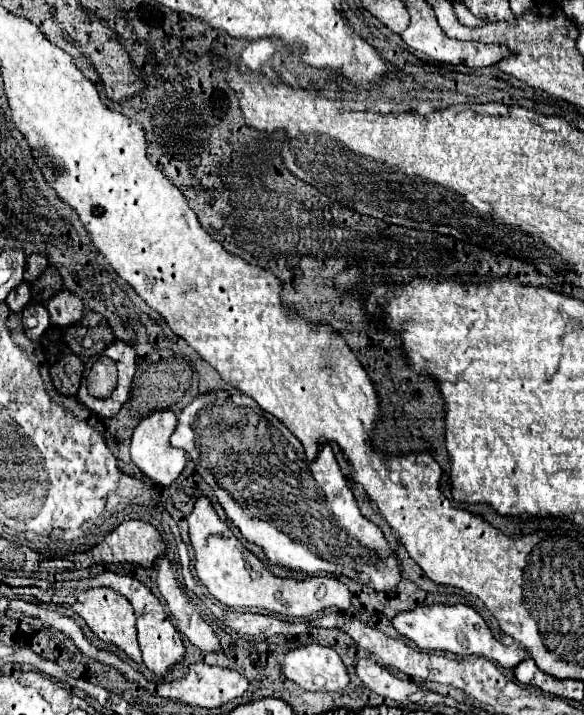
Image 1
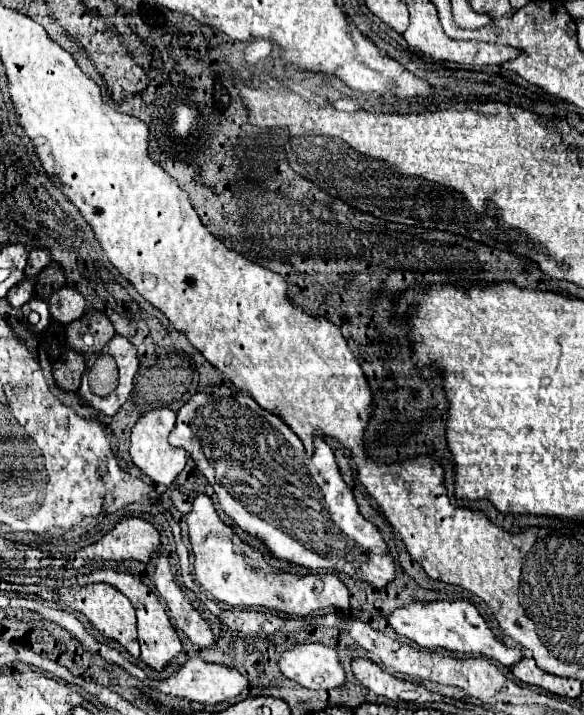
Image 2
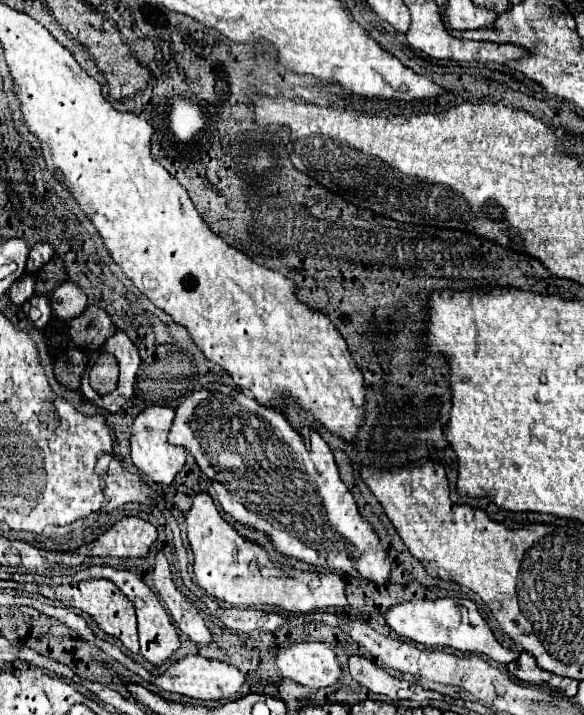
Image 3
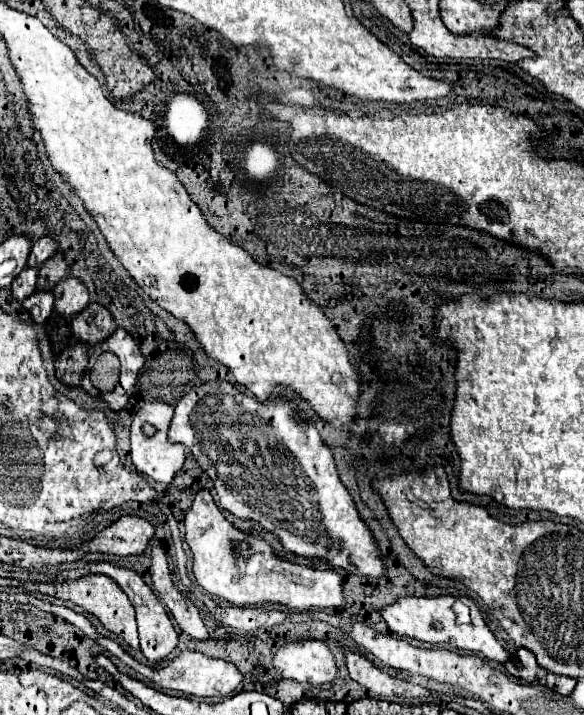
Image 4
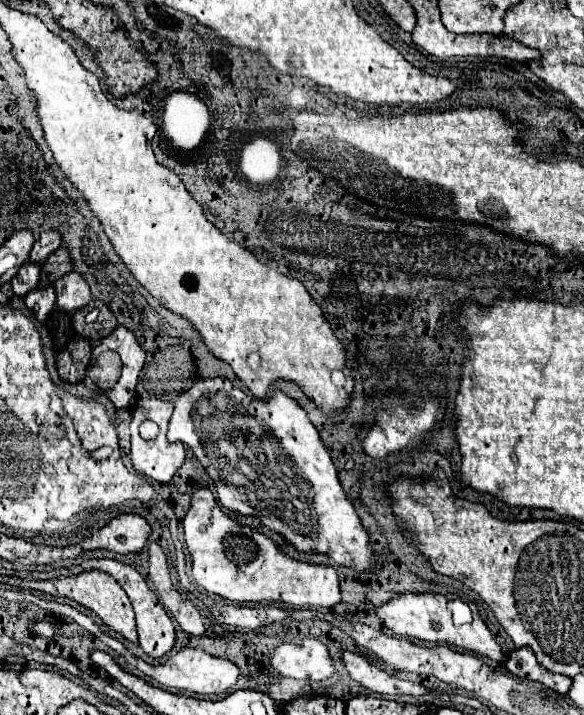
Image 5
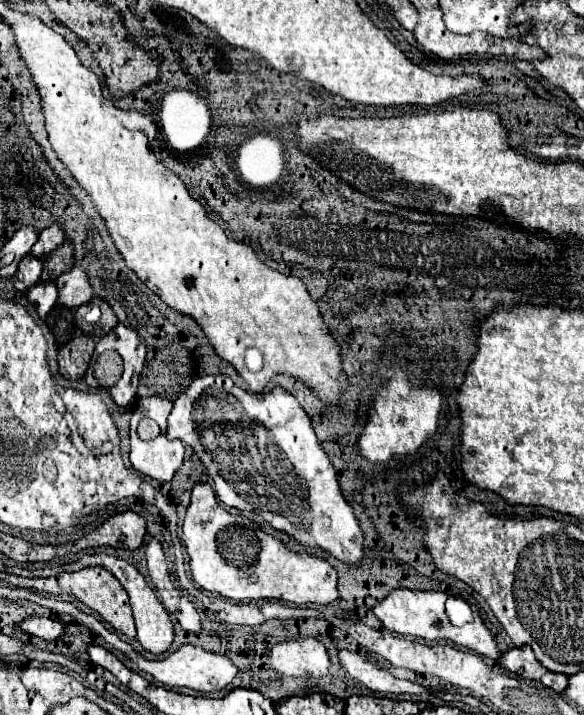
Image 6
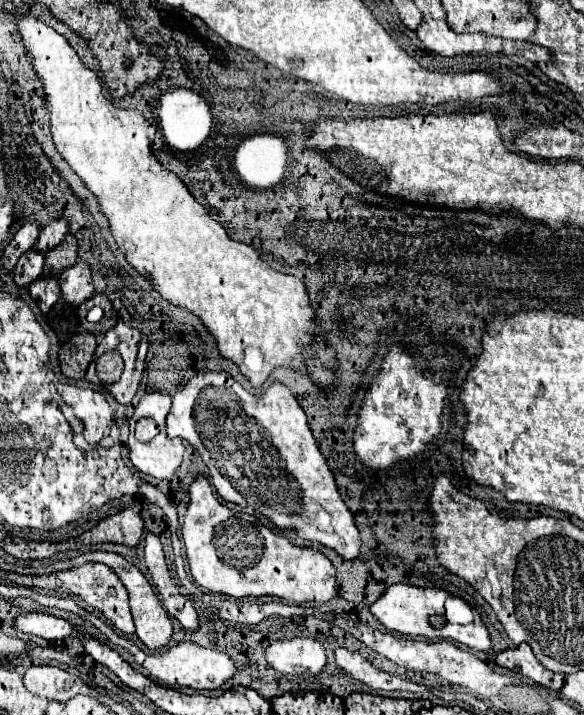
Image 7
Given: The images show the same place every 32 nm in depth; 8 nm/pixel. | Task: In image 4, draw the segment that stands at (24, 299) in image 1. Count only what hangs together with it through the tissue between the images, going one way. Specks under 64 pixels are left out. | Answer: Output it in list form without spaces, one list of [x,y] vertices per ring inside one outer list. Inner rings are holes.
[[[24,268],[22,272],[20,272],[20,276],[16,276],[16,282],[12,280],[12,296],[16,298],[16,300],[24,300],[24,298],[28,298],[34,290],[36,290],[36,280],[38,280],[38,268]]]

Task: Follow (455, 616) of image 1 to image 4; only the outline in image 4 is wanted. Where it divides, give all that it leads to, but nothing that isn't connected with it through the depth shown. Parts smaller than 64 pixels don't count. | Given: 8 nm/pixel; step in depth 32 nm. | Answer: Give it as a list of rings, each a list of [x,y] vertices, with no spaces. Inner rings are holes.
[[[406,596],[406,598],[400,598],[400,600],[392,602],[392,604],[388,604],[386,608],[382,608],[380,616],[384,618],[384,622],[388,624],[388,628],[394,634],[404,636],[404,638],[416,638],[416,640],[422,640],[422,642],[428,642],[428,644],[448,644],[452,648],[476,652],[478,656],[494,660],[494,662],[500,662],[500,664],[504,664],[506,660],[512,658],[512,654],[506,652],[500,646],[500,642],[494,638],[494,634],[490,632],[490,628],[482,620],[478,608],[472,614],[470,624],[458,626],[454,622],[454,612],[450,608],[450,602],[452,600],[448,596],[434,596],[434,598],[432,596],[420,596],[420,598]]]

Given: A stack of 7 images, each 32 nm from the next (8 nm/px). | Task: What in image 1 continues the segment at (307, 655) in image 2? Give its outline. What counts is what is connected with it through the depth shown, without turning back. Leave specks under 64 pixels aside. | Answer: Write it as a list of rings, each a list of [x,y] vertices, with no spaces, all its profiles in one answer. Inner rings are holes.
[[[308,644],[286,652],[282,672],[288,680],[294,680],[304,690],[340,692],[350,682],[338,652],[320,644]]]

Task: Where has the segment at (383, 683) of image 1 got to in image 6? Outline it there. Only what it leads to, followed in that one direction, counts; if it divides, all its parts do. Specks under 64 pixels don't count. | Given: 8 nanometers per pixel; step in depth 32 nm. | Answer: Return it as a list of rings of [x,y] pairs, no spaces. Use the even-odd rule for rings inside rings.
[[[340,650],[338,660],[342,668],[360,684],[370,688],[372,692],[384,692],[388,690],[388,682],[384,682],[384,670],[376,668],[372,662],[364,660],[358,652]]]

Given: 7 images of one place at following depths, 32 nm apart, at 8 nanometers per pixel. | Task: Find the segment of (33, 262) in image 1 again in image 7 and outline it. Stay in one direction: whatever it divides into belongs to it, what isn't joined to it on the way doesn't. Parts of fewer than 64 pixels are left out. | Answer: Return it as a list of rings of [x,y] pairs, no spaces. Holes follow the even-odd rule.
[[[56,218],[56,220],[52,220],[48,226],[42,228],[40,238],[38,238],[38,242],[34,244],[34,248],[40,250],[40,252],[48,252],[50,248],[58,246],[60,240],[66,236],[68,226],[70,226],[70,222],[68,222],[66,218]]]

